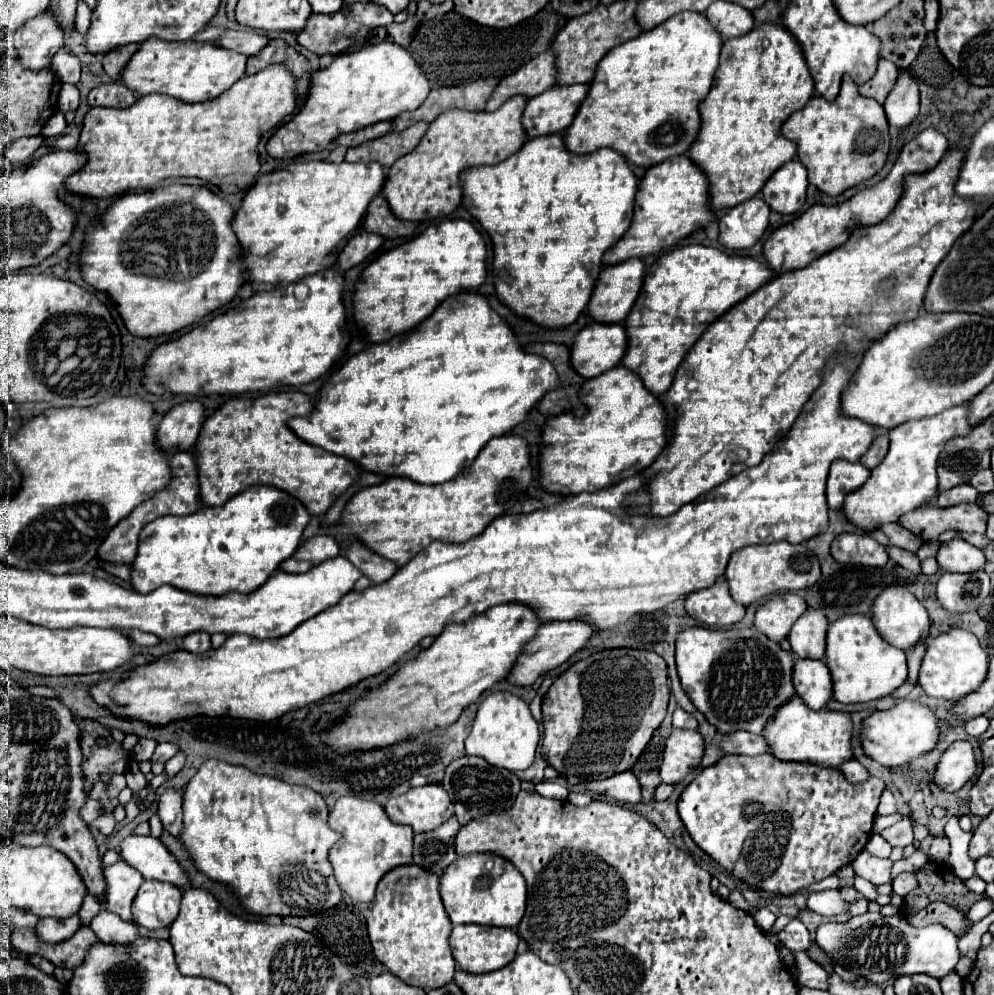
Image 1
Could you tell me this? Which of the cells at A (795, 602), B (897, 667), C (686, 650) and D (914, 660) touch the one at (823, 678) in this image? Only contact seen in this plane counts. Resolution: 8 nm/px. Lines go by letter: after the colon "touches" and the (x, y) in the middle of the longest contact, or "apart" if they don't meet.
A: apart
B: touches (831, 676)
C: touches (792, 677)
D: apart

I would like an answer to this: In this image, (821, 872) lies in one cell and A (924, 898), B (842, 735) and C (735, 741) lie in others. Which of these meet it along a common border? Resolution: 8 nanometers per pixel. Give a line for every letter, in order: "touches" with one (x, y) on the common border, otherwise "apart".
A: apart
B: touches (802, 760)
C: touches (747, 755)

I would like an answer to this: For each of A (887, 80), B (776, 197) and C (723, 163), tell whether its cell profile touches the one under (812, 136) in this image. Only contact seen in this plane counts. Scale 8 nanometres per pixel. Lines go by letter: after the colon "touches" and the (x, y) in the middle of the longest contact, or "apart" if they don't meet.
A: touches (868, 96)
B: touches (805, 169)
C: touches (787, 118)

